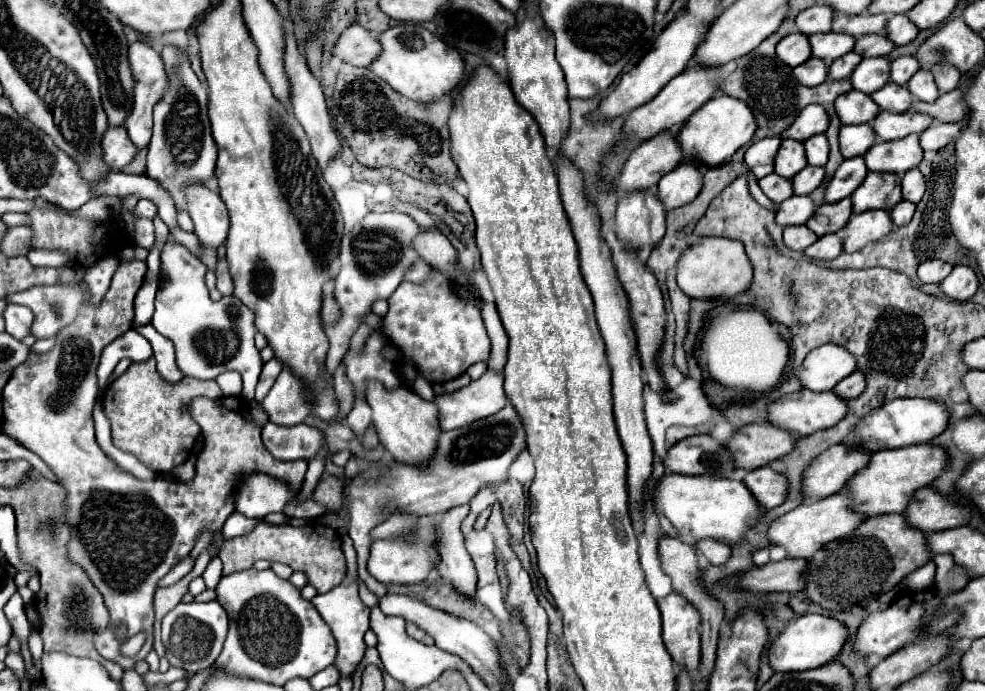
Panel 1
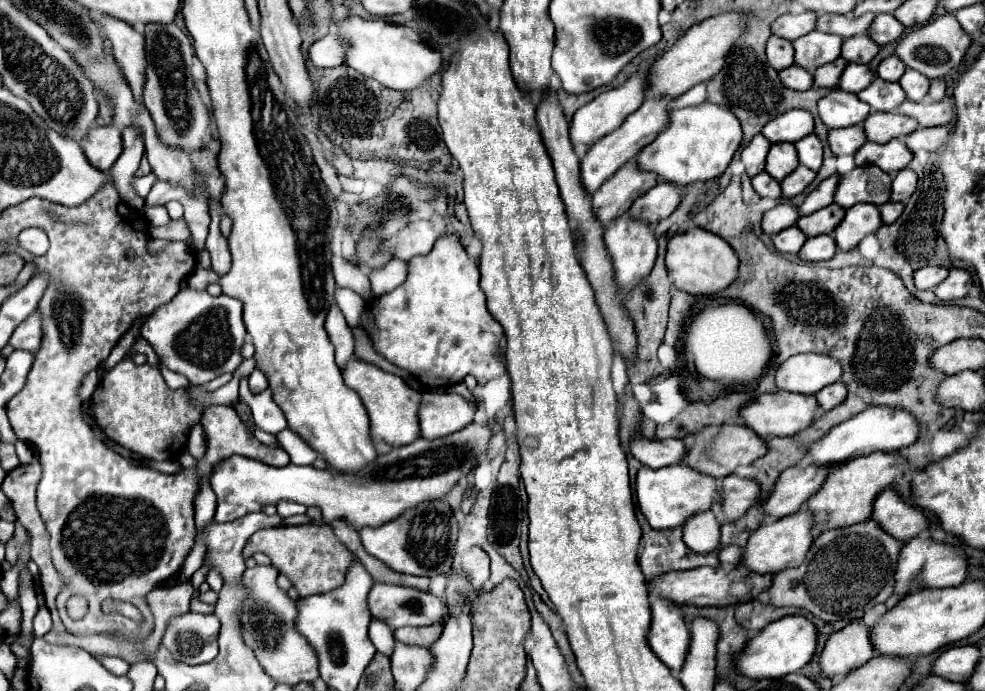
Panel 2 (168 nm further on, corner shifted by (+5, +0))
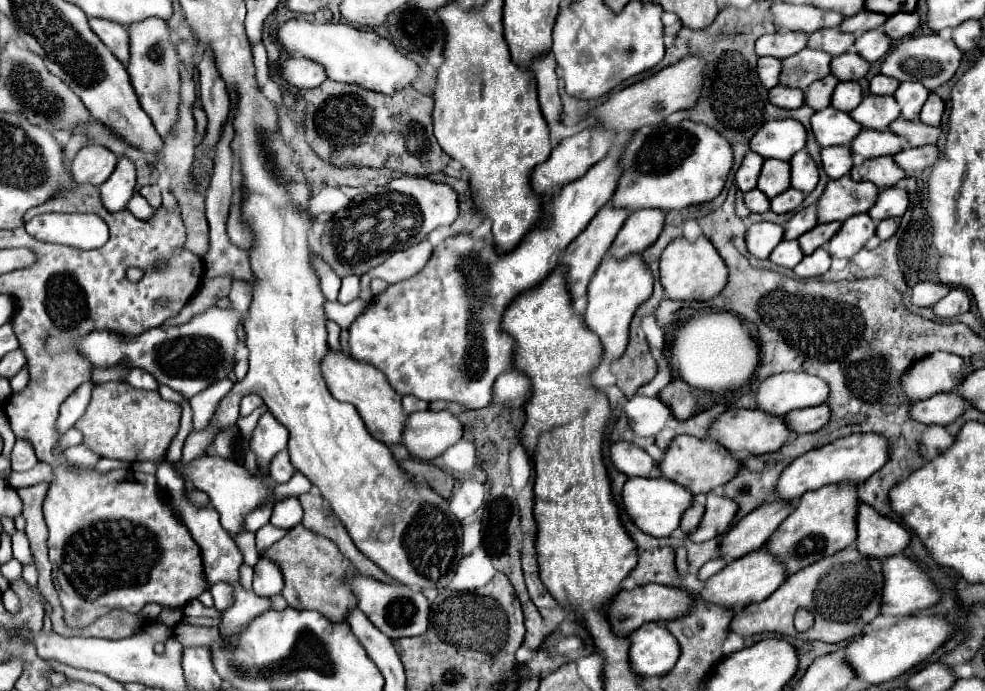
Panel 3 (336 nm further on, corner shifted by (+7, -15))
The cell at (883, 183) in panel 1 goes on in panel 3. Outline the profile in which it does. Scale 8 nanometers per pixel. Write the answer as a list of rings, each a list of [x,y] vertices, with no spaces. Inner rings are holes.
[[[848,175],[842,179],[830,179],[818,201],[818,219],[820,223],[830,223],[868,213],[878,195],[880,189],[870,181],[852,181]]]

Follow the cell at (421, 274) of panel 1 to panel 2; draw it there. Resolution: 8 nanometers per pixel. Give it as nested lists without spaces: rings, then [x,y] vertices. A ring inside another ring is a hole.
[[[390,260],[386,266],[378,268],[378,270],[372,270],[370,272],[370,284],[372,284],[372,292],[374,296],[382,296],[382,294],[388,294],[392,292],[396,286],[400,286],[404,280],[406,280],[406,262],[402,260]]]

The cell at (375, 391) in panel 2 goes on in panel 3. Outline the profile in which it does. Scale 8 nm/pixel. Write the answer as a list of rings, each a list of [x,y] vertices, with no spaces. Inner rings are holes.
[[[330,349],[322,361],[322,373],[324,373],[324,379],[326,379],[328,389],[334,395],[334,399],[352,403],[356,407],[356,411],[360,413],[360,417],[364,419],[366,429],[372,433],[374,439],[378,439],[386,445],[402,443],[402,433],[404,433],[408,415],[406,415],[406,411],[402,411],[400,395],[390,387],[390,383],[382,375],[382,371],[378,371],[376,367],[372,367],[368,363],[356,361],[348,355],[344,355],[342,351]]]

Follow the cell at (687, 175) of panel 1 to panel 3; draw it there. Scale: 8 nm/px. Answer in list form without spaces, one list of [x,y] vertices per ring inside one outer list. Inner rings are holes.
[[[642,209],[642,211],[630,213],[630,217],[622,225],[608,253],[614,255],[616,259],[624,259],[626,255],[632,255],[632,253],[642,253],[658,239],[658,235],[662,233],[664,221],[666,221],[664,211]]]

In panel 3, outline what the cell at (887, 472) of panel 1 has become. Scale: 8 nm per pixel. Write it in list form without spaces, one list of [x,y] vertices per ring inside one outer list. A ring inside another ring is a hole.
[[[850,483],[824,485],[816,491],[808,491],[800,497],[792,515],[788,515],[784,519],[784,523],[774,531],[774,535],[768,539],[766,547],[774,555],[780,557],[780,561],[786,565],[788,575],[792,575],[792,573],[808,567],[810,563],[816,563],[818,559],[822,559],[826,555],[834,555],[836,551],[840,551],[856,541],[858,507],[860,507],[858,487],[850,485]]]

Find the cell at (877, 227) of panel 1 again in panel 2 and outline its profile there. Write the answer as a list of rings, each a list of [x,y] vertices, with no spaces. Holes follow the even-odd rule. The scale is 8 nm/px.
[[[856,204],[846,210],[844,220],[832,230],[832,238],[840,250],[852,250],[868,234],[882,226],[880,210],[872,204]]]

